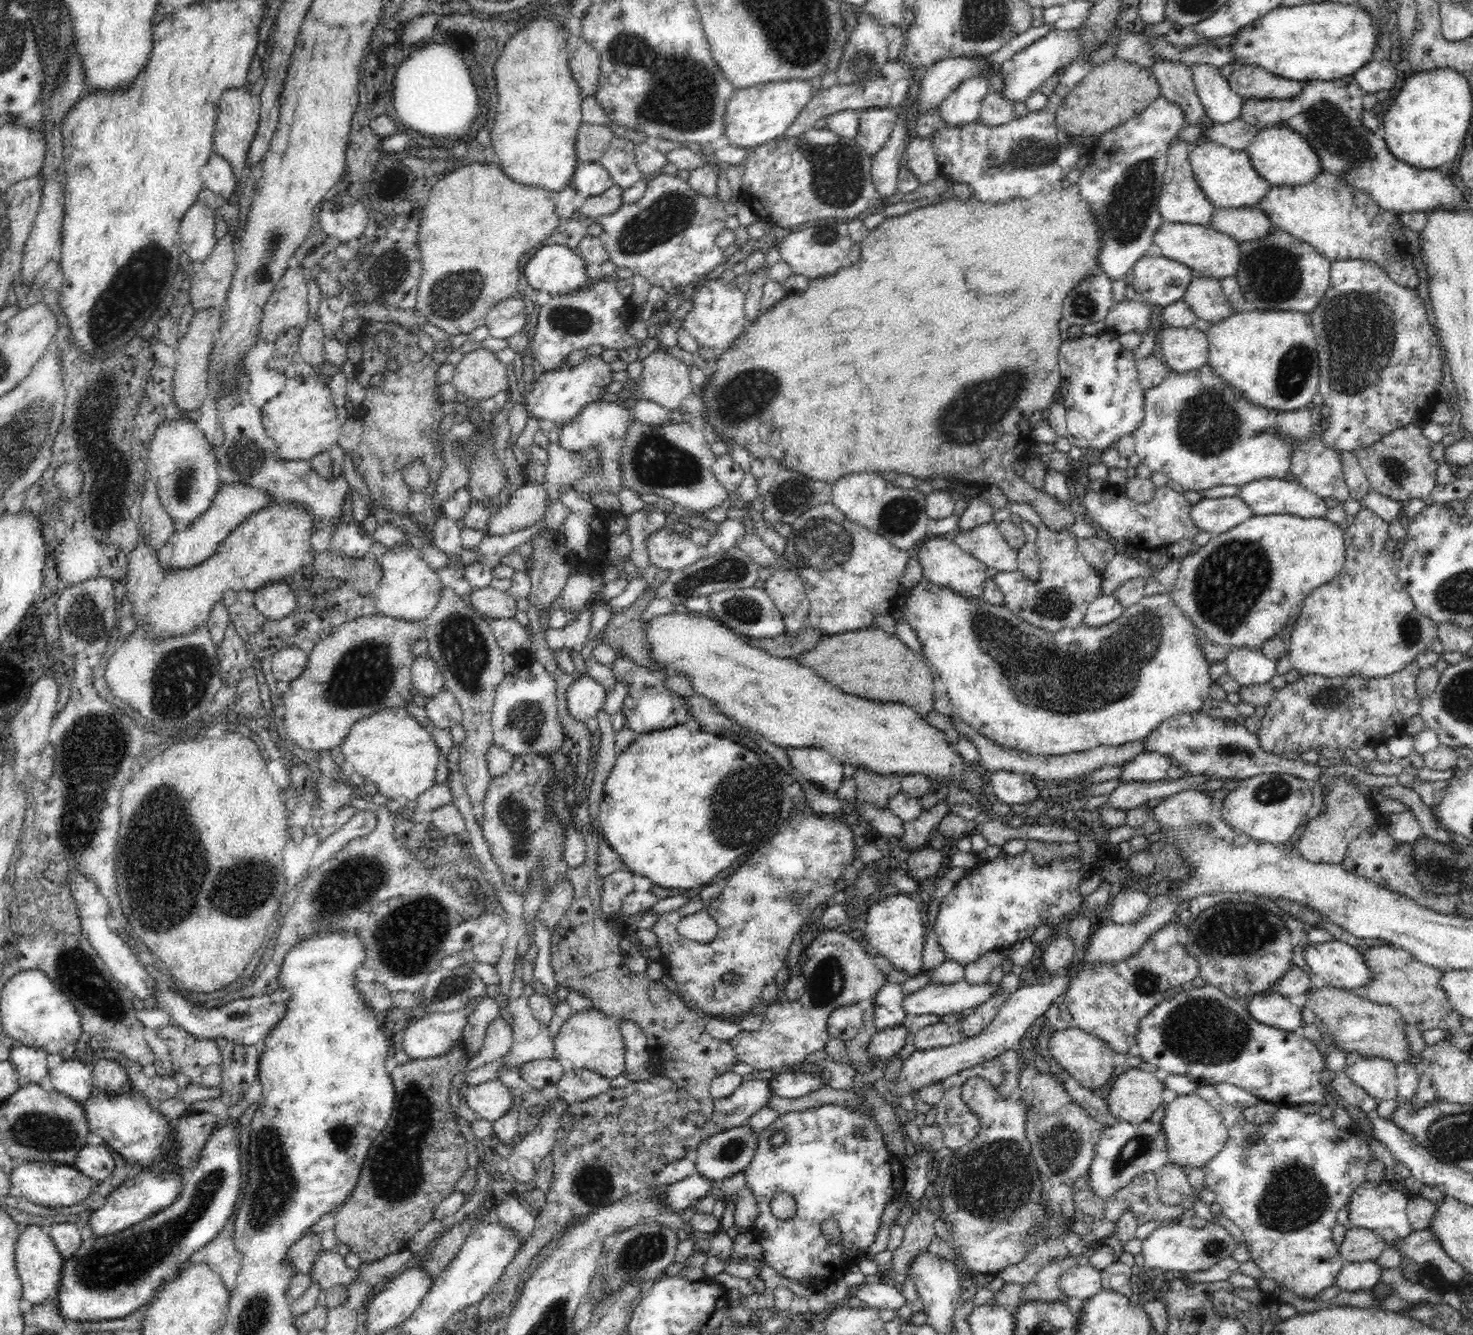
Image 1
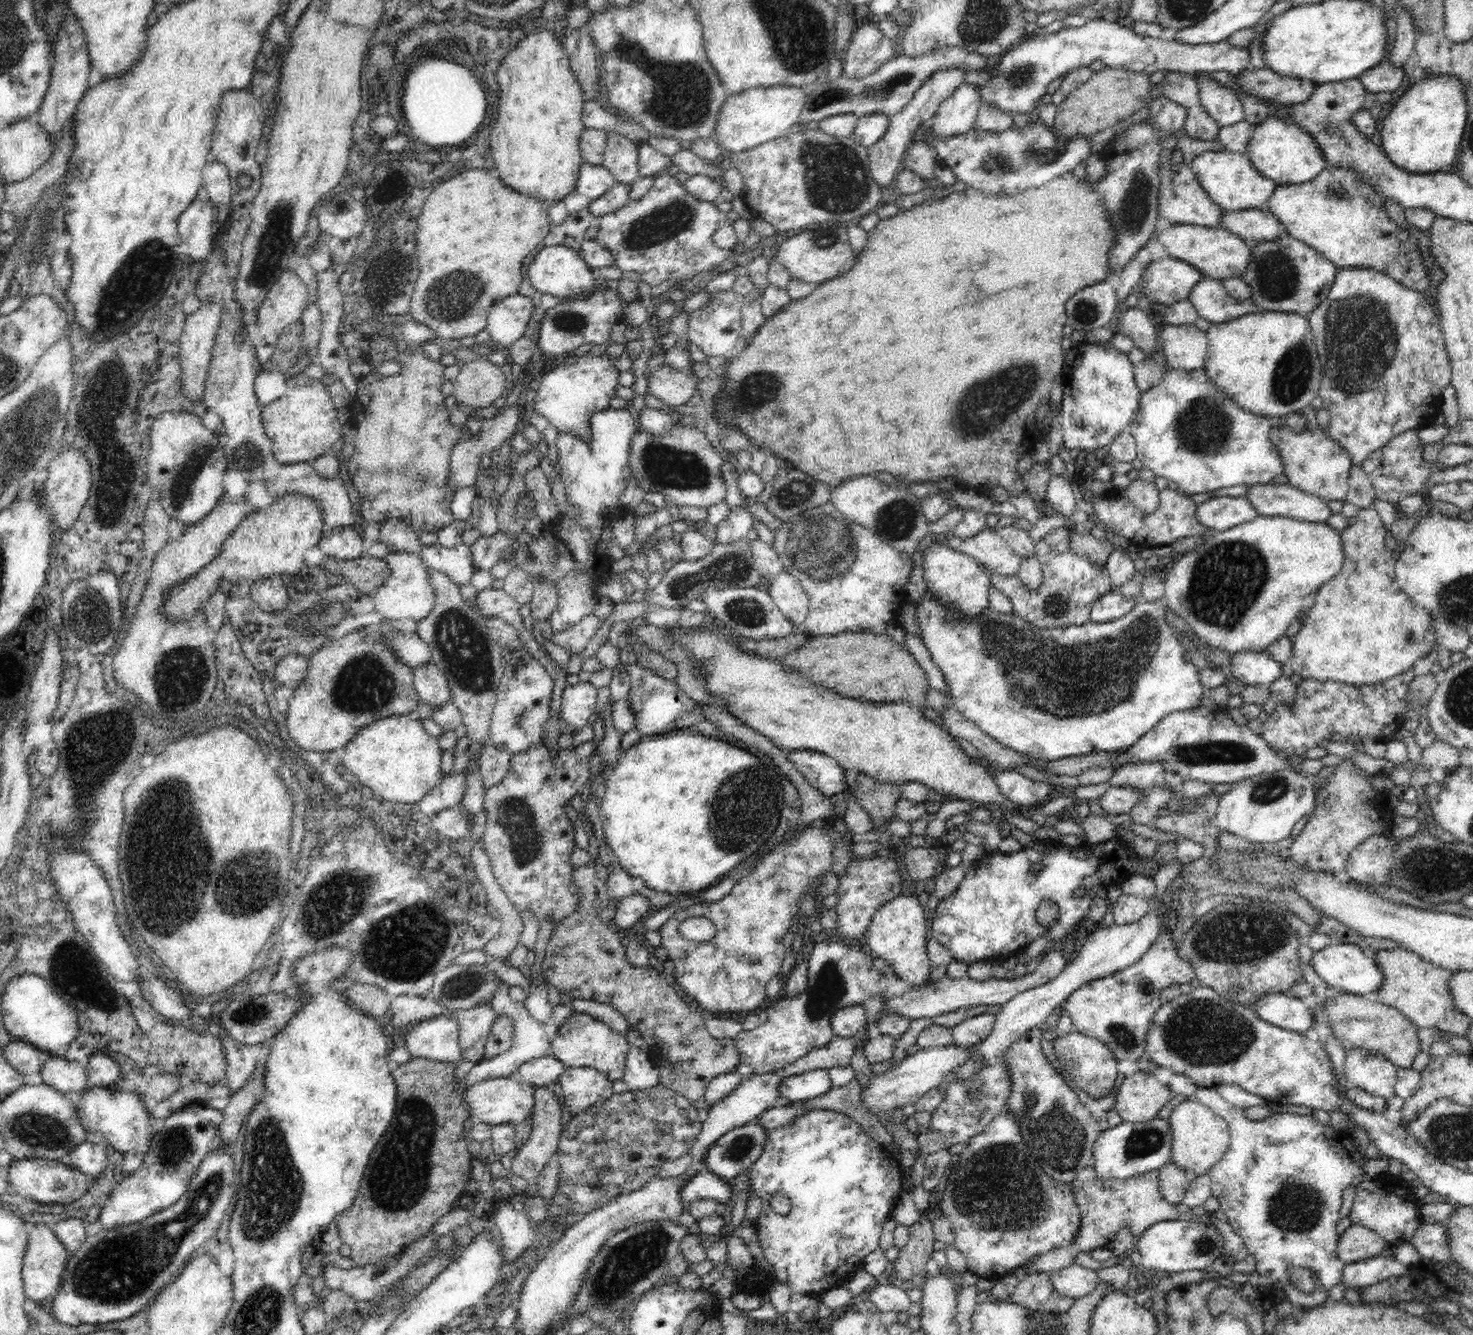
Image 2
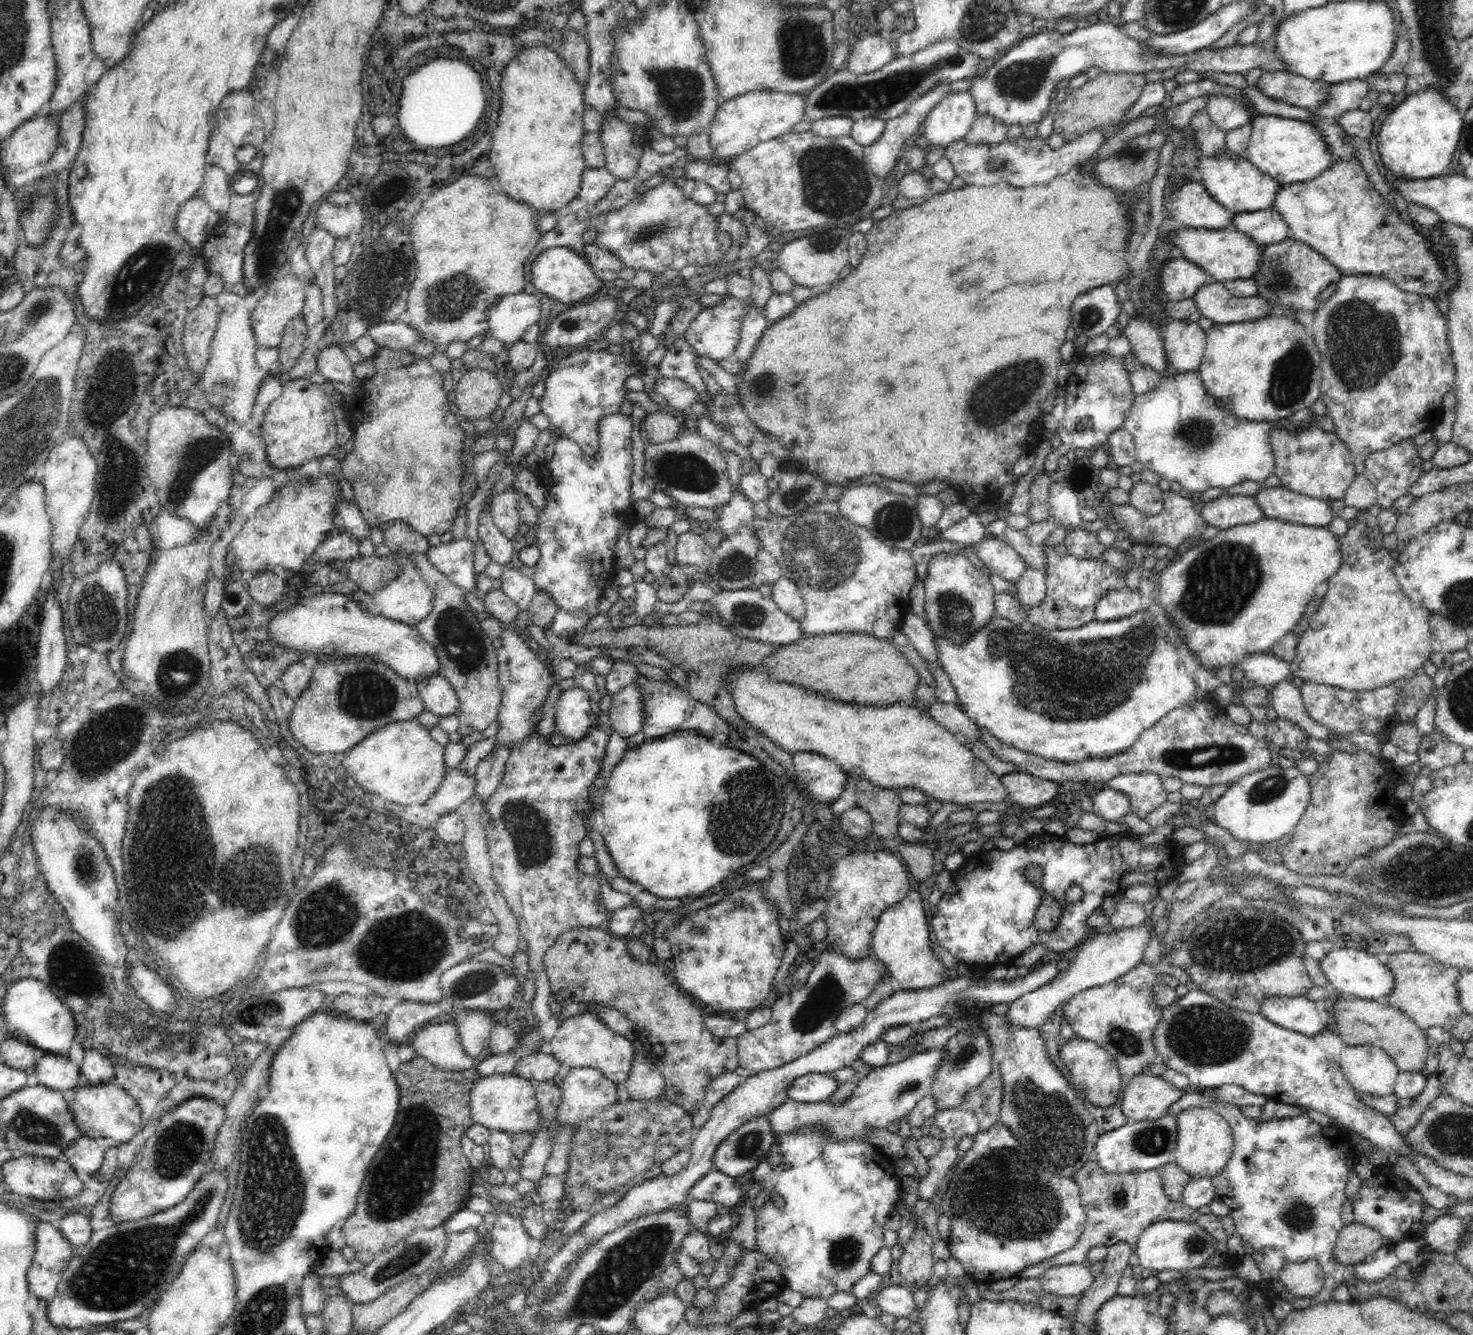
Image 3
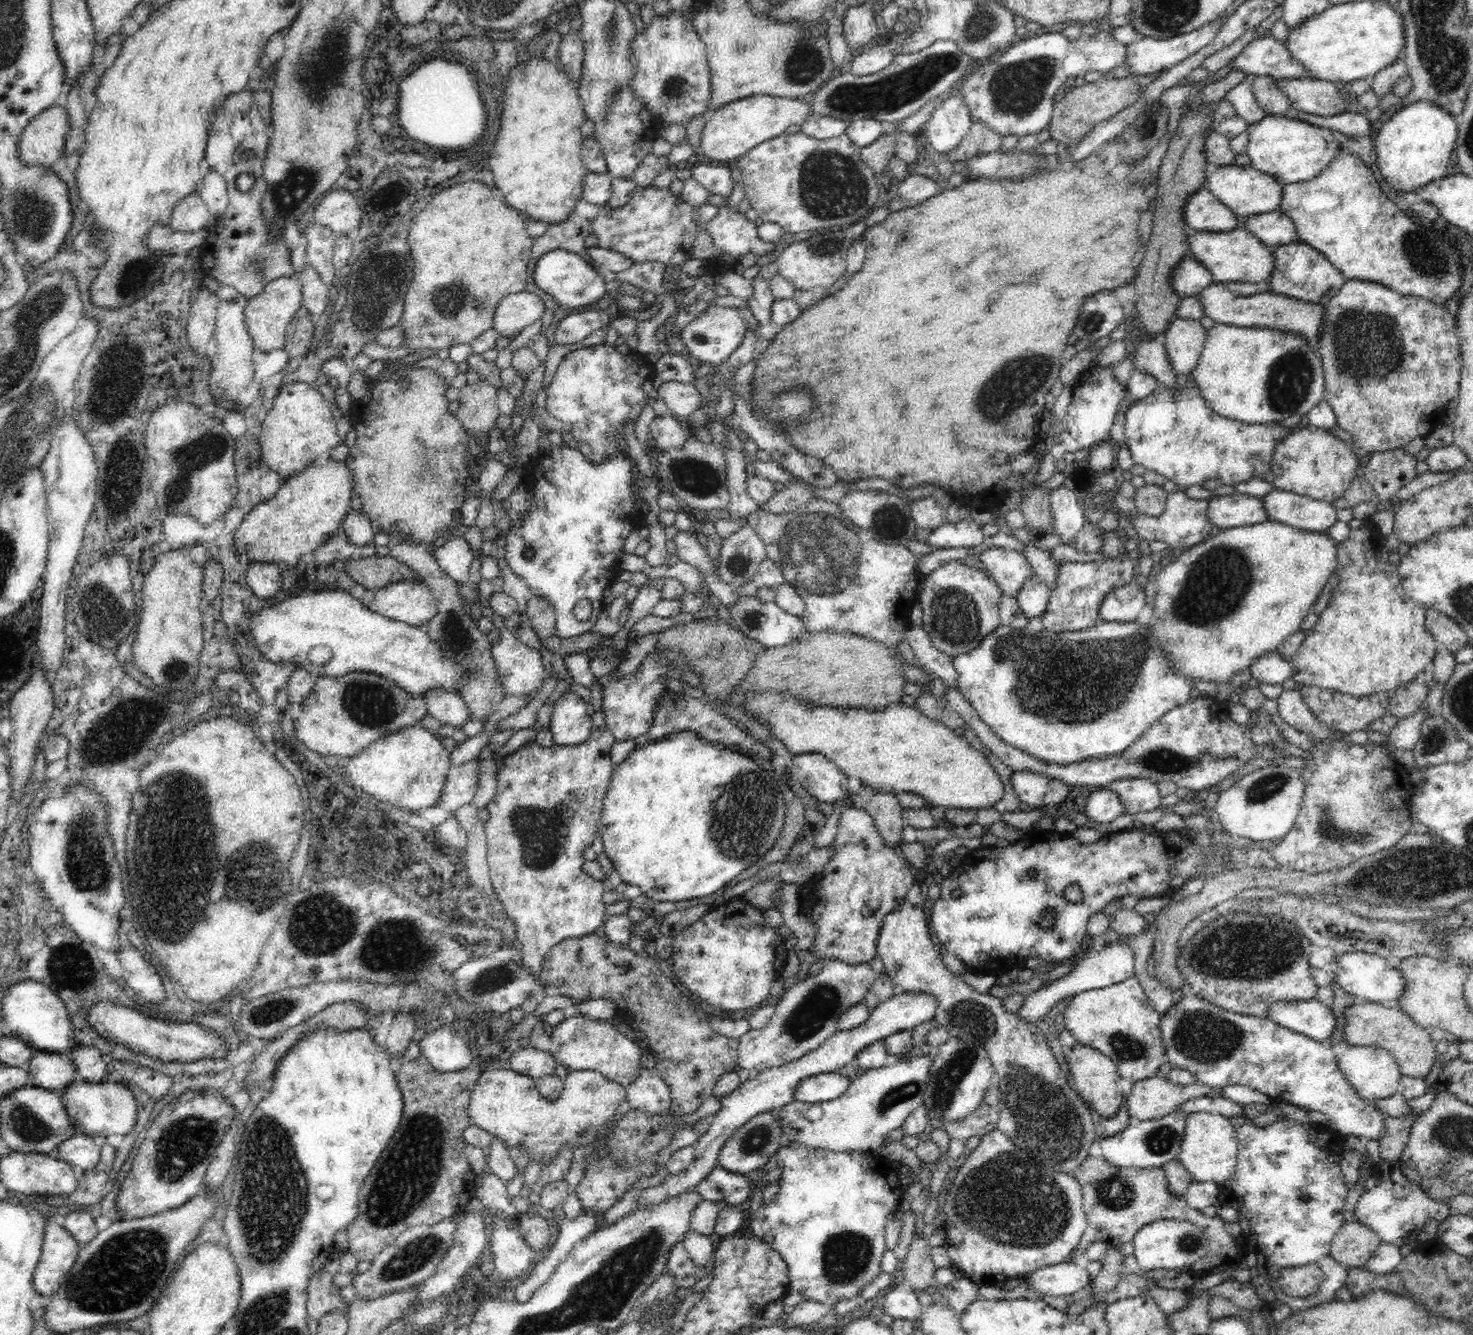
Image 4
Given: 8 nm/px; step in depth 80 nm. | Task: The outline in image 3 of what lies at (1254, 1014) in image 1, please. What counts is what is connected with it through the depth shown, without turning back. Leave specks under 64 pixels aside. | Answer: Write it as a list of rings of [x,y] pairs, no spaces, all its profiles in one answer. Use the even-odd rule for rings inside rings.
[[[1306,997],[1268,998],[1262,1002],[1259,1014],[1281,1028],[1308,1037],[1322,1034],[1328,1028],[1328,1023],[1322,1023],[1315,1002]]]

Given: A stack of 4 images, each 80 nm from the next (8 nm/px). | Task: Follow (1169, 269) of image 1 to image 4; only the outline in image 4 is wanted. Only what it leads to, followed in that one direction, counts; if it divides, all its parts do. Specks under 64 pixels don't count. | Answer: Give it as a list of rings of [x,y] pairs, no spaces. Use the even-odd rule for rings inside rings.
[[[1191,256],[1184,257],[1171,271],[1173,291],[1180,298],[1198,295],[1214,283],[1209,270]]]

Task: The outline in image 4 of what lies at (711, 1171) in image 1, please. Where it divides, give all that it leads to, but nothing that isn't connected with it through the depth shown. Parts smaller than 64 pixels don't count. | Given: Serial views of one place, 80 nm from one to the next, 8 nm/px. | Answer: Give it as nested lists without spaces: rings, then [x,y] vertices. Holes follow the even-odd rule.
[[[762,1112],[738,1127],[720,1149],[717,1161],[719,1166],[732,1174],[745,1175],[752,1170],[761,1169],[782,1146],[780,1115],[778,1112]]]

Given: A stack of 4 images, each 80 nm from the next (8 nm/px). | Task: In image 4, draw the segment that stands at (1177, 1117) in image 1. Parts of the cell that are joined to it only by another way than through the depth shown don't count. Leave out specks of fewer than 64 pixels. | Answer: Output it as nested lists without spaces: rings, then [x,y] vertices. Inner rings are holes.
[[[1192,1112],[1185,1123],[1184,1136],[1177,1161],[1189,1172],[1193,1181],[1226,1182],[1237,1163],[1238,1141],[1229,1119],[1210,1112]]]

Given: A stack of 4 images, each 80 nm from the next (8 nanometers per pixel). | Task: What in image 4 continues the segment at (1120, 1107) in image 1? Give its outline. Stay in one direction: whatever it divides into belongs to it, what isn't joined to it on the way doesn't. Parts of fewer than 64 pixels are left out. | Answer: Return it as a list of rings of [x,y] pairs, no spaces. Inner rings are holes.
[[[1156,1074],[1136,1081],[1125,1098],[1125,1104],[1133,1121],[1160,1120],[1174,1113],[1190,1098],[1214,1098],[1221,1096],[1221,1092],[1222,1086],[1212,1087],[1198,1082],[1178,1085]]]

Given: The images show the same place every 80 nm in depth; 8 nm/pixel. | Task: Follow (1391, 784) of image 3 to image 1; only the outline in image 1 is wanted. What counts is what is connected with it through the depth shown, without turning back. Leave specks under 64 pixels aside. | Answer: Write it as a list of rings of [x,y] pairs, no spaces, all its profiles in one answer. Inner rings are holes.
[[[1346,774],[1334,777],[1331,791],[1327,794],[1327,799],[1323,800],[1325,811],[1322,814],[1320,811],[1316,817],[1309,820],[1297,843],[1291,847],[1312,863],[1343,864],[1347,846],[1356,840],[1361,832],[1376,825],[1380,814],[1373,812],[1373,800],[1374,796],[1364,796]]]

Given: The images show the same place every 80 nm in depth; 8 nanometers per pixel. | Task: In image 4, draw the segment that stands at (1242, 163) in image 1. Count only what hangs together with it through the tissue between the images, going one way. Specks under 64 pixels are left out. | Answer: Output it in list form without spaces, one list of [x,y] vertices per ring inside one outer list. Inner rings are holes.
[[[1235,162],[1220,165],[1207,172],[1203,184],[1222,203],[1238,217],[1256,216],[1265,212],[1276,211],[1281,201],[1283,184],[1273,176],[1260,172],[1252,165],[1239,166]]]

